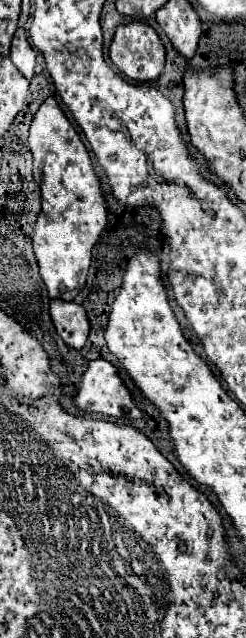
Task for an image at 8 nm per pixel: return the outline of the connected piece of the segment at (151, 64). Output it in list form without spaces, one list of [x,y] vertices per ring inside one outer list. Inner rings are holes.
[[[140,21],[120,25],[110,45],[110,59],[134,81],[154,81],[164,73],[164,45],[158,33]]]

